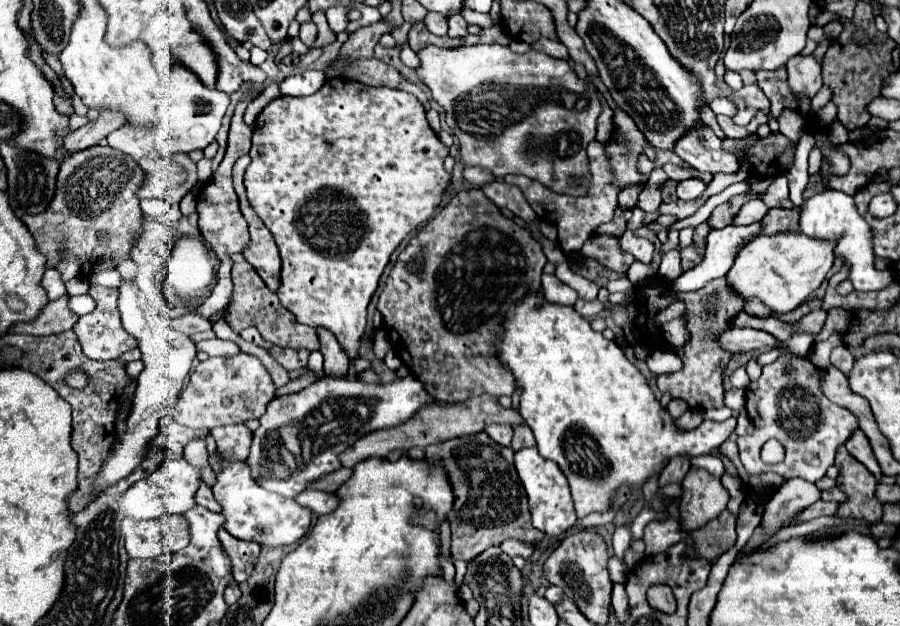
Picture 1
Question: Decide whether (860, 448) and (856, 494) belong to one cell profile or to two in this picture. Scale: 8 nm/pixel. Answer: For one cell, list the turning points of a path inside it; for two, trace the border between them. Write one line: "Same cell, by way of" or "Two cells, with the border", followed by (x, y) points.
Two cells, with the border (845, 445), (849, 454), (852, 454), (861, 464), (864, 464), (875, 475), (875, 478), (879, 480)

